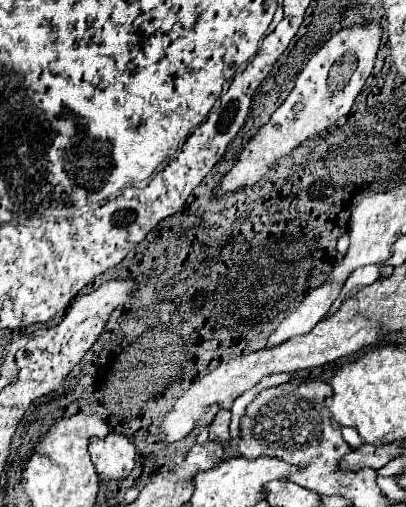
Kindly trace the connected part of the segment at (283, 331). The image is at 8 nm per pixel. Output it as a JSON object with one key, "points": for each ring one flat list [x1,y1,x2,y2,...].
{"points":[[324,282,320,288,312,290,298,310,294,310,284,322,278,326,278,330,268,338,268,346,276,346,278,342,284,342,286,338,308,334,330,310,332,302,338,298,342,290,342,284,338,282]]}

